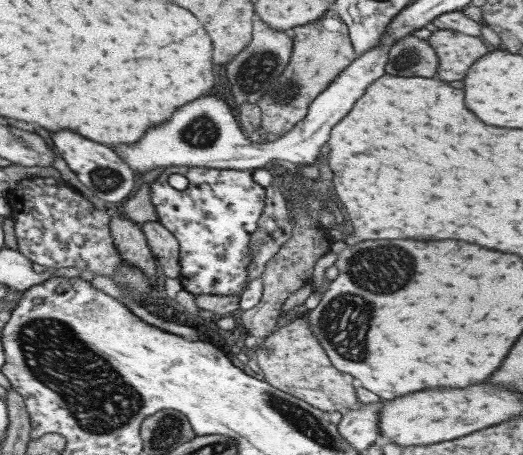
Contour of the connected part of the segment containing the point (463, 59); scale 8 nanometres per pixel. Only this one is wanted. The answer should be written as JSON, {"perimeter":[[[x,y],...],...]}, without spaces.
{"perimeter":[[[432,30],[427,43],[438,58],[438,78],[452,82],[462,80],[474,60],[484,56],[488,50],[479,37],[468,36],[458,31]]]}

